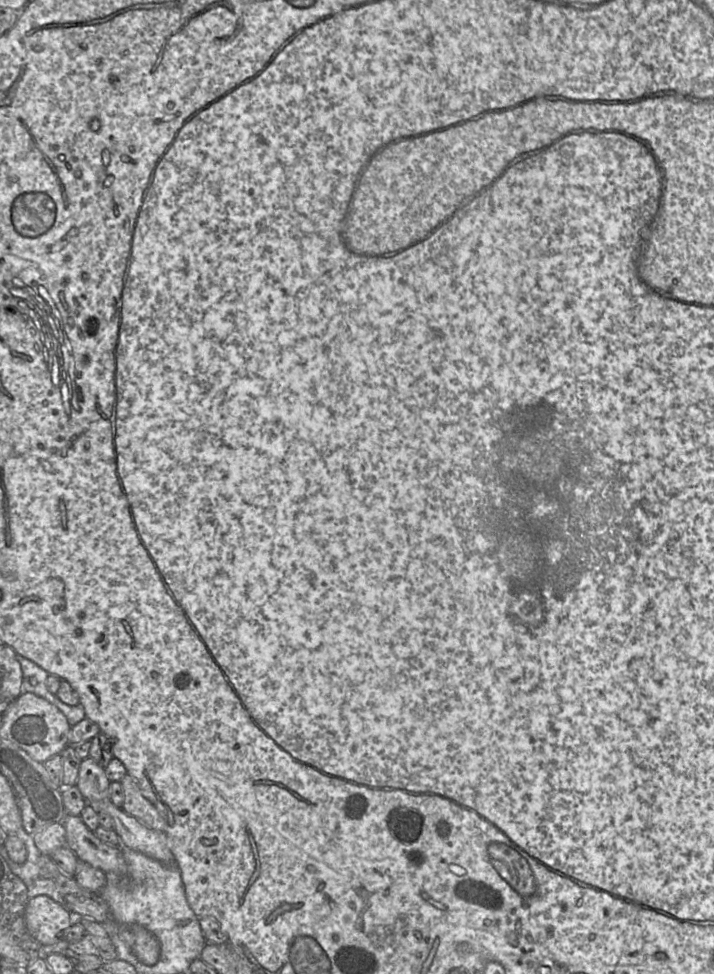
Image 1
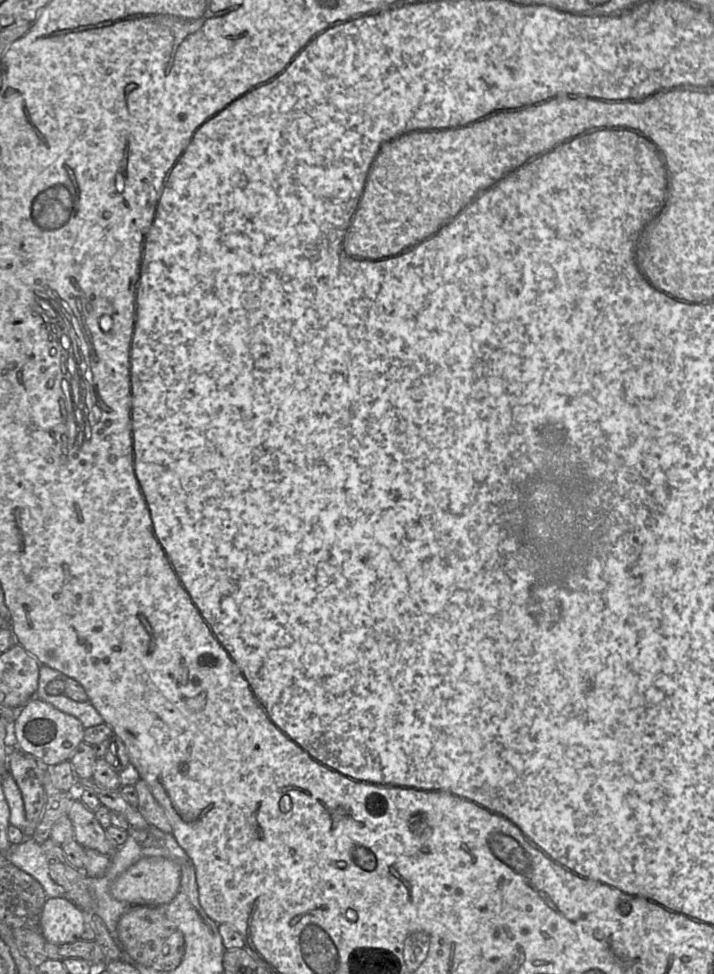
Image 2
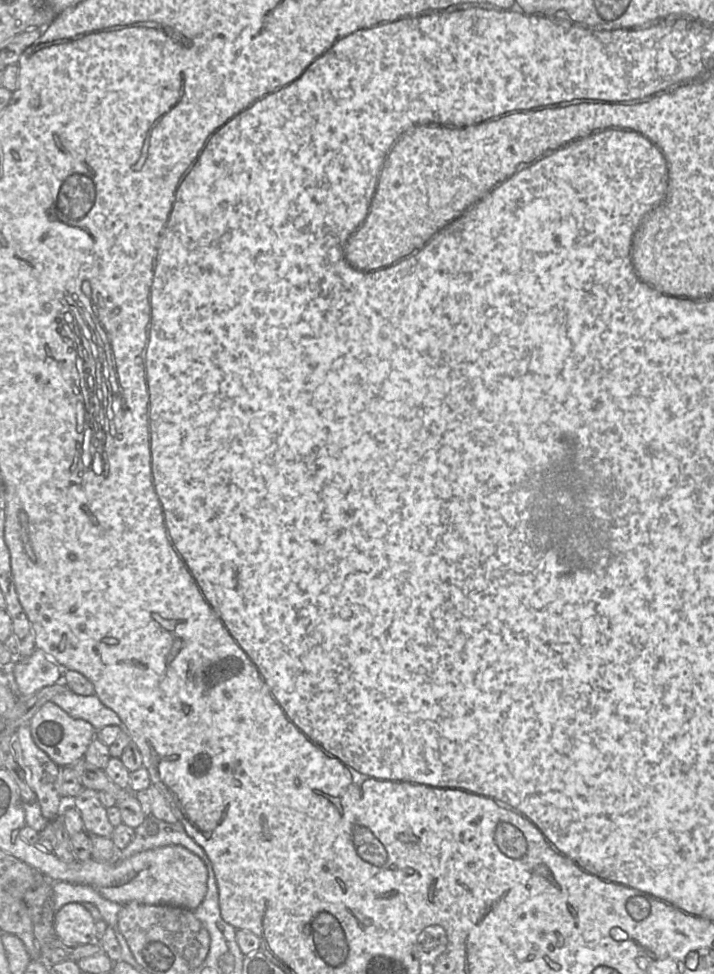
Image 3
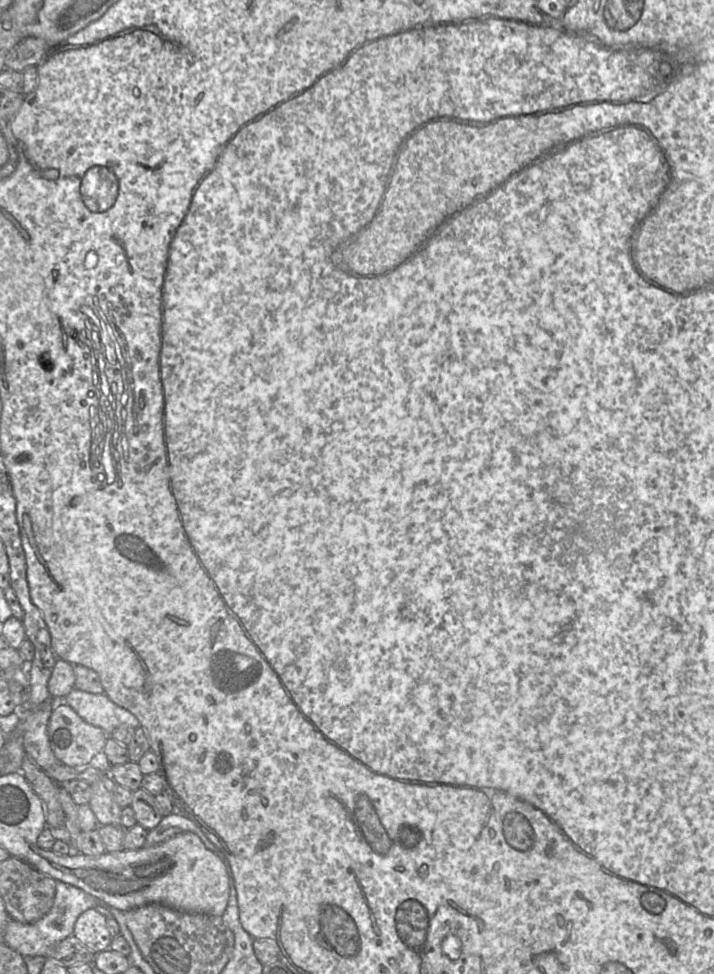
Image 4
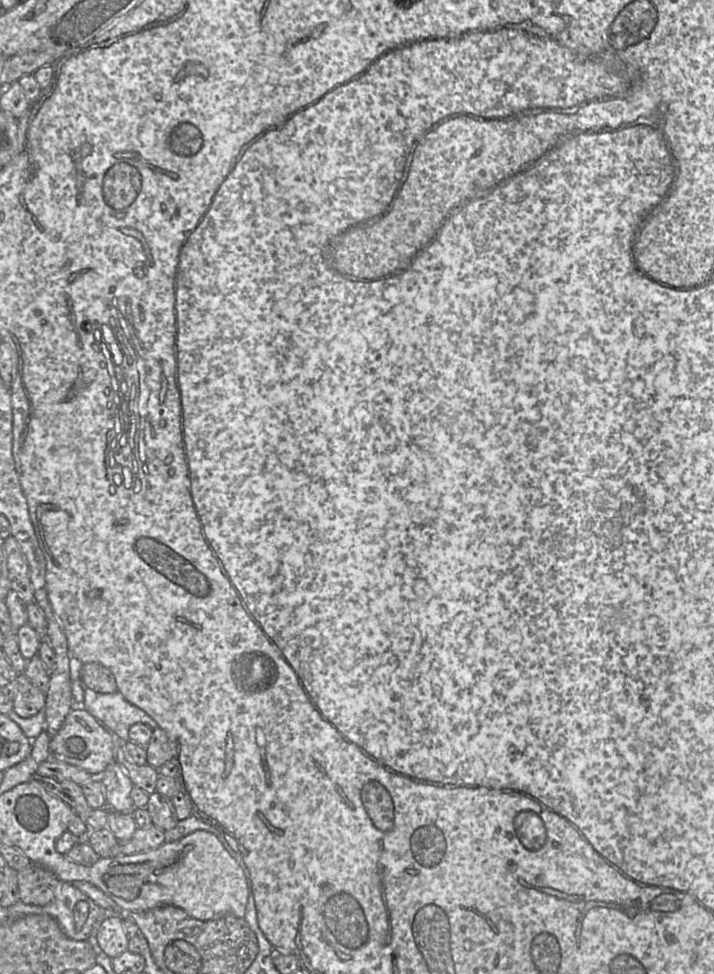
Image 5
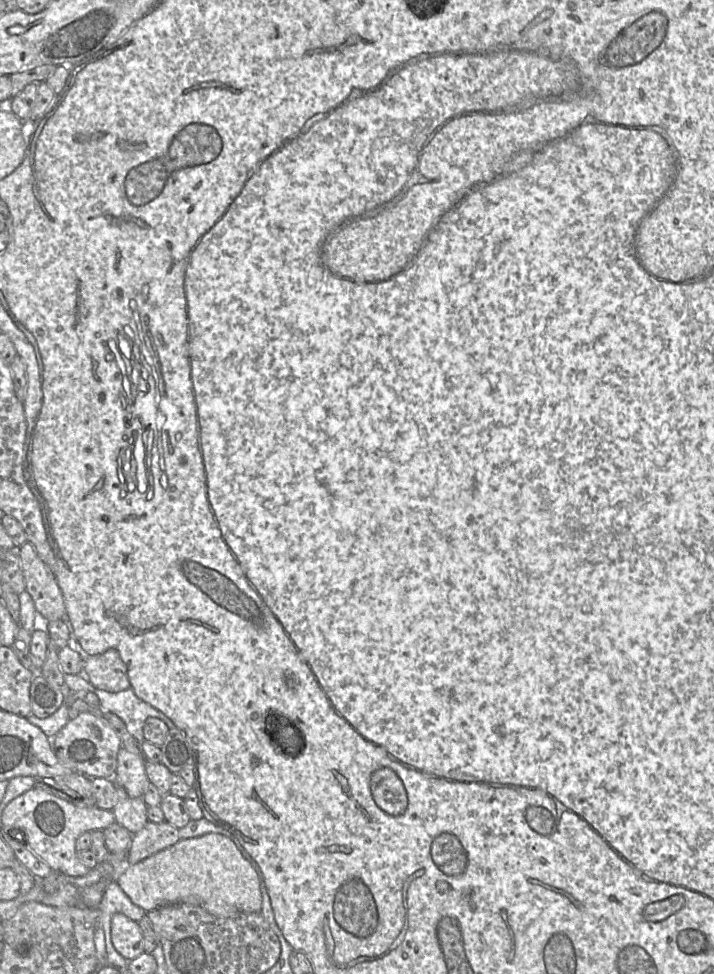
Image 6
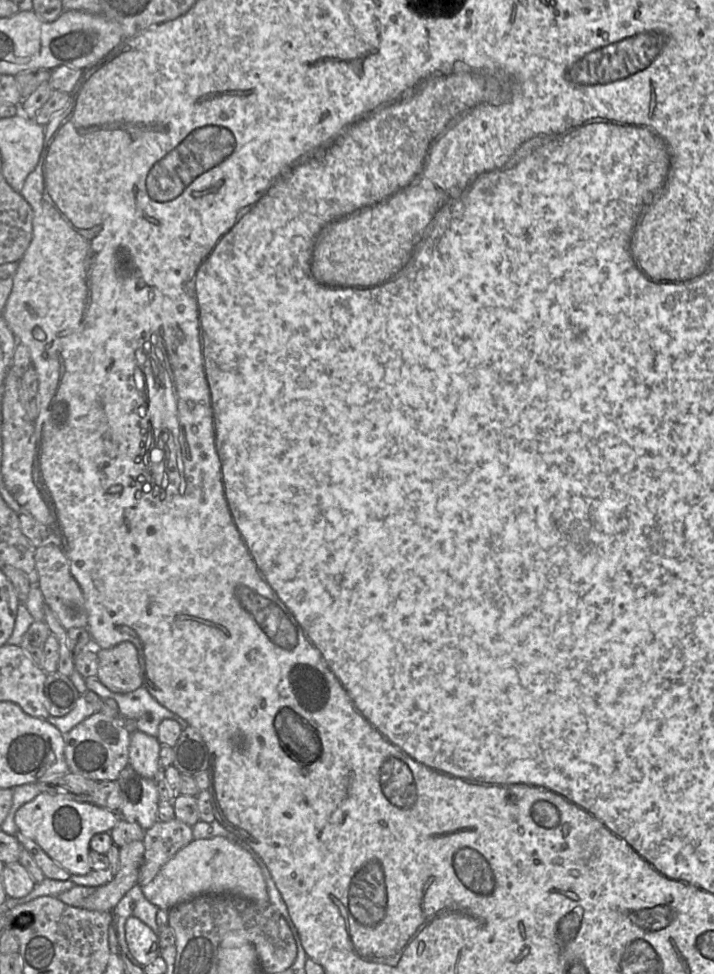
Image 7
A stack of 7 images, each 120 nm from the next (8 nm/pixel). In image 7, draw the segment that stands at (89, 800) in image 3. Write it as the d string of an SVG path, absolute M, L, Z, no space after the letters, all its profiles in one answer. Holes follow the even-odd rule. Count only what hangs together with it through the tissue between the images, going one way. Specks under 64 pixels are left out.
M135 730L129 744L129 764L137 774L153 779L159 771L161 743L156 737Z

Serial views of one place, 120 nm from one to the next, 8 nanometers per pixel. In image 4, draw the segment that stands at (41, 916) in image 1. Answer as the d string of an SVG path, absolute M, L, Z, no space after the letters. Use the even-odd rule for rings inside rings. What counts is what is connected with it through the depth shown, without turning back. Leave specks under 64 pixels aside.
M88 909L78 917L72 936L93 953L108 950L113 938L106 918L95 909Z

